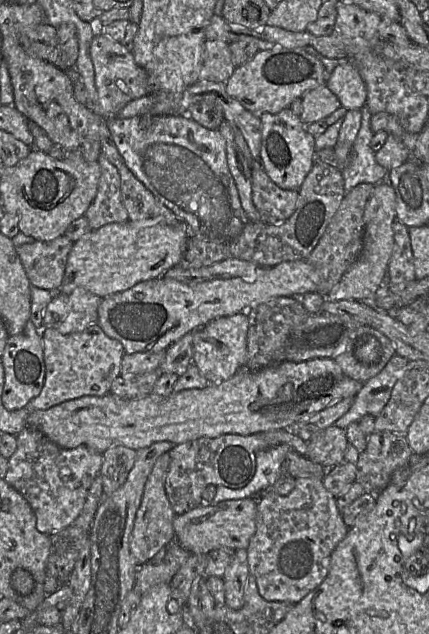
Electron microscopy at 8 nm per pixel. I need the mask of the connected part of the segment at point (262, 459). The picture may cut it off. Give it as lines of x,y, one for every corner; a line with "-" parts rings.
278,445
258,451
255,457
255,472
248,484
240,489
217,486
213,500
204,503
217,504
226,500
254,498
264,493
265,489
274,485
281,477
280,468
289,450
291,448
288,445

